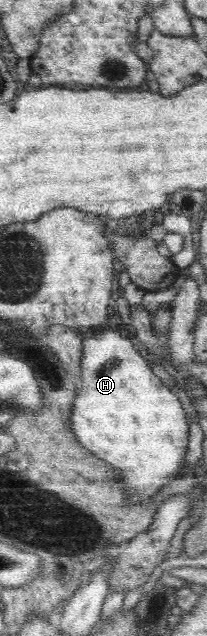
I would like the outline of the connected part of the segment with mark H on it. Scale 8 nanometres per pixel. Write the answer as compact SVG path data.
M107 330L83 339L79 364L81 382L77 382L77 417L73 417L72 429L75 436L81 437L80 444L113 468L121 469L125 482L137 492L145 492L145 496L171 483L185 463L189 425L178 397L153 374L149 357L131 337L122 337L116 330Z

